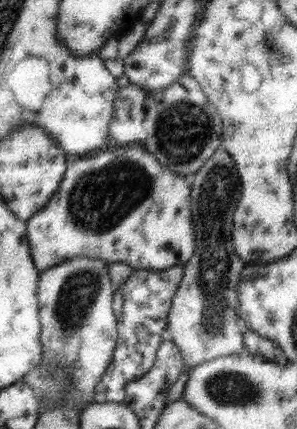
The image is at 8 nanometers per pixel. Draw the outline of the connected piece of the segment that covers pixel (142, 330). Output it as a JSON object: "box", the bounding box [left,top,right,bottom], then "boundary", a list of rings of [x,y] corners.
{"box":[91,265,184,403],"boundary":[[[177,265],[162,271],[133,269],[126,281],[116,287],[112,307],[117,319],[118,339],[110,365],[95,387],[91,401],[121,403],[126,397],[125,385],[139,380],[153,366],[156,352],[166,336],[168,314],[173,295],[184,275],[184,266]]]}

